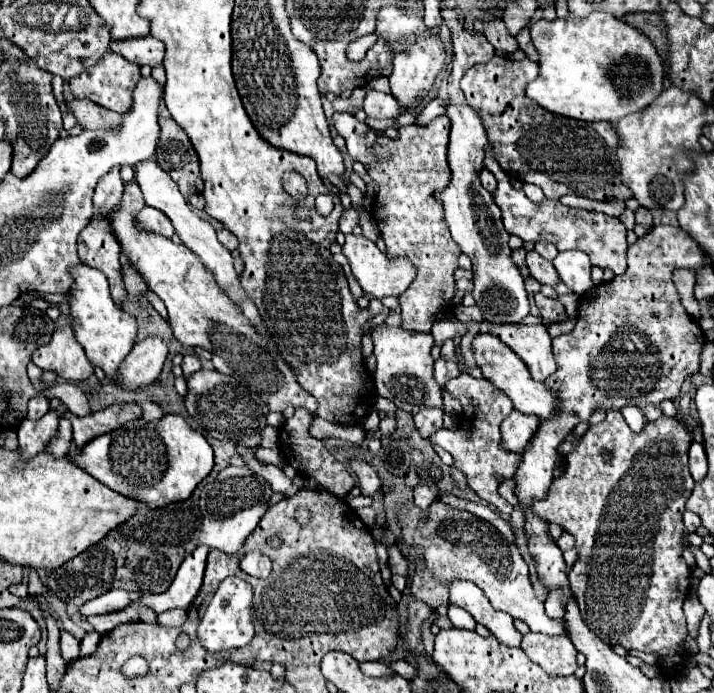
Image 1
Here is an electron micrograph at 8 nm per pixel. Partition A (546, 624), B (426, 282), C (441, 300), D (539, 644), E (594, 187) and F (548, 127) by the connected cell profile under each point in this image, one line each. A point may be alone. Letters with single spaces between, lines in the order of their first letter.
A
B C
D
E F

